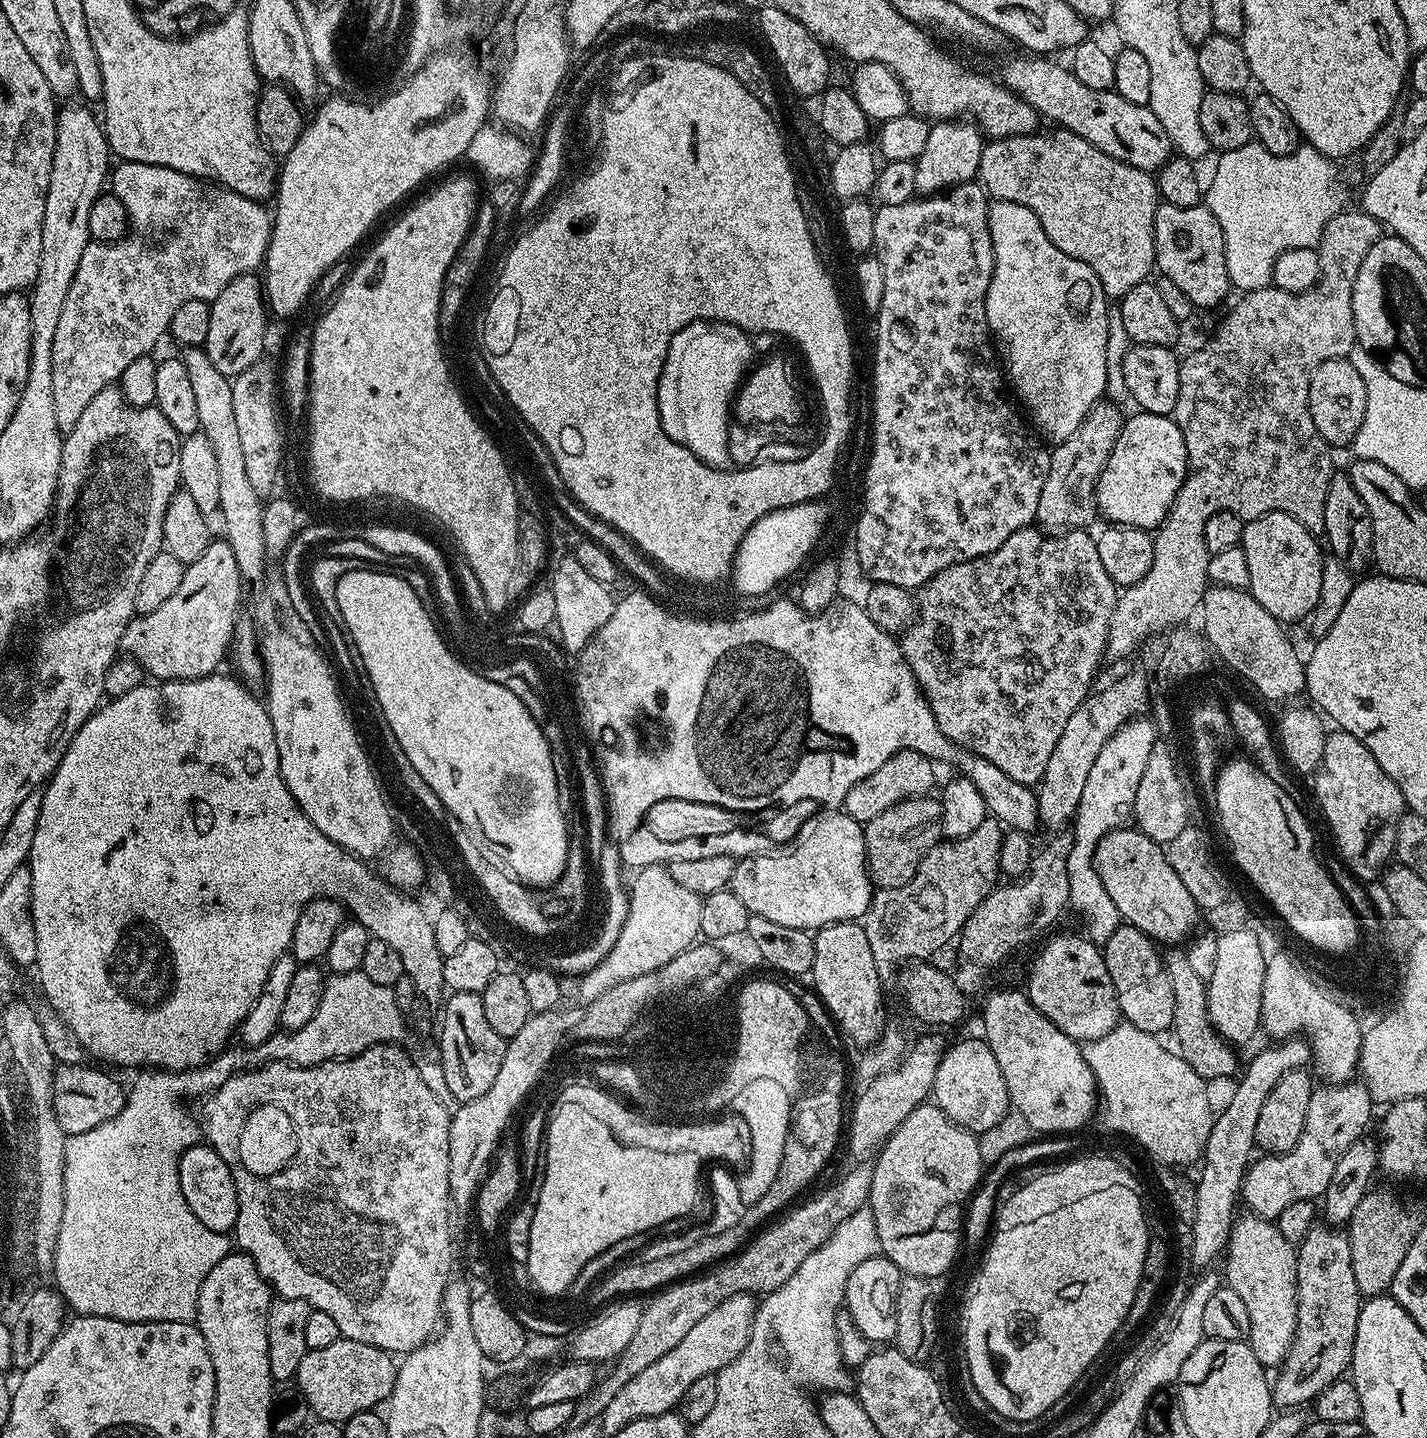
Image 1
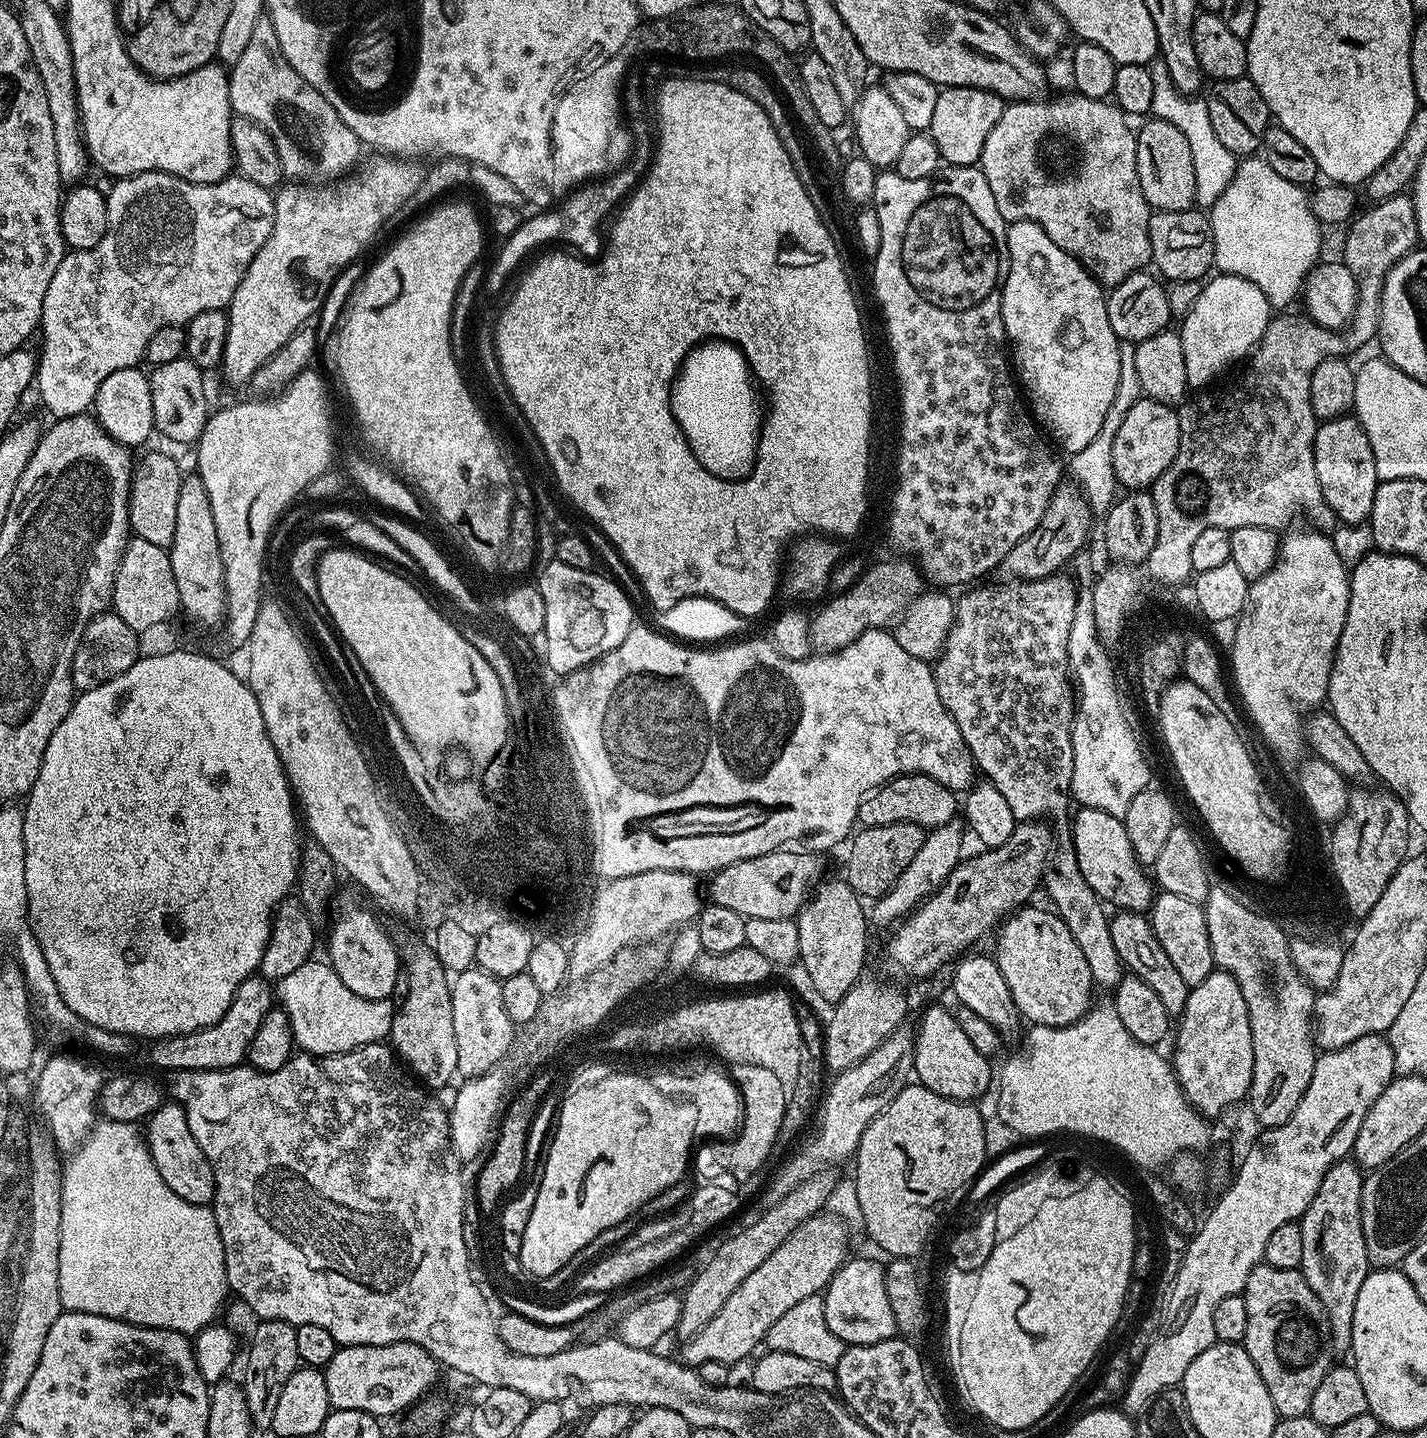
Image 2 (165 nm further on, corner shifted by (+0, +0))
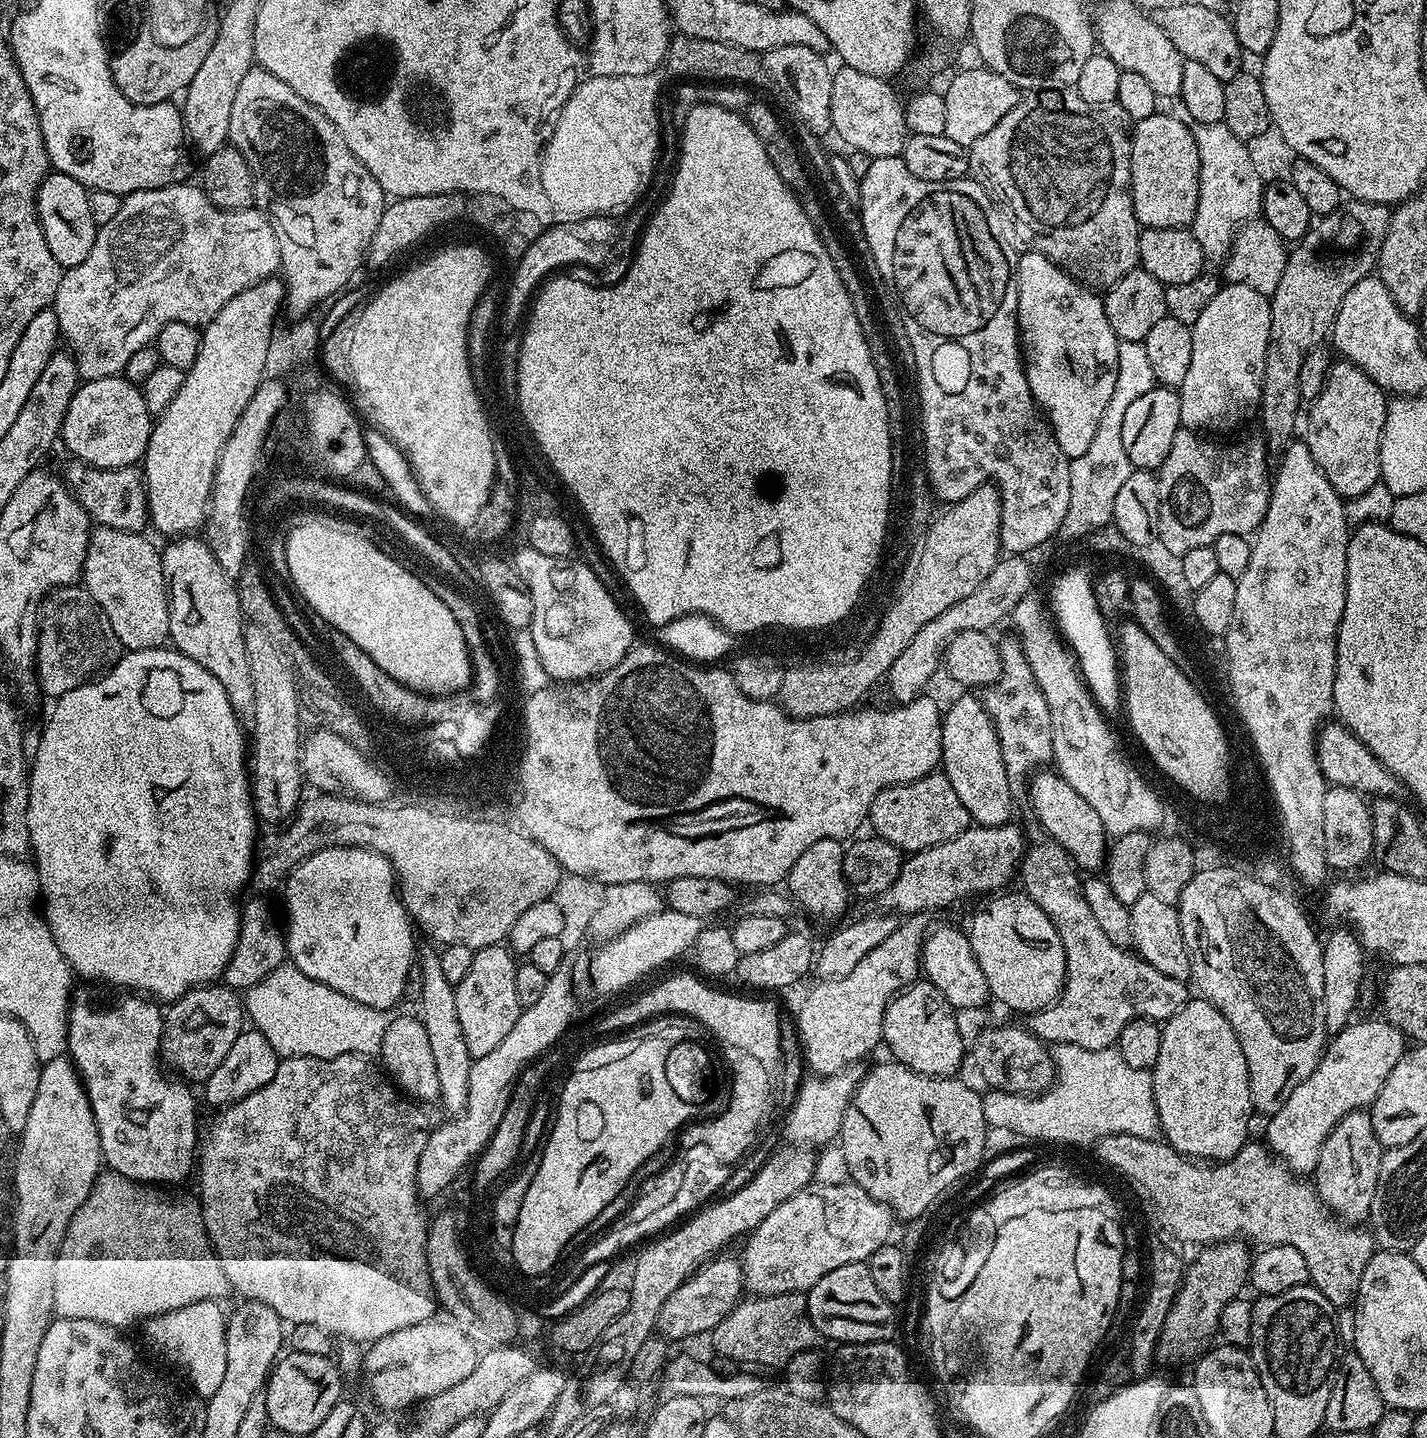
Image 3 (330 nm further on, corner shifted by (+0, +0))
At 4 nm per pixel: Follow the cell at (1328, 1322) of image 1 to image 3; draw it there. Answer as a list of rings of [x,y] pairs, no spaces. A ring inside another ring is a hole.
[[[1361,1110],[1346,1114],[1346,1118],[1342,1118],[1342,1122],[1338,1122],[1338,1126],[1334,1126],[1334,1130],[1330,1130],[1330,1134],[1322,1146],[1322,1154],[1318,1154],[1314,1173],[1314,1187],[1320,1195],[1324,1207],[1329,1209],[1333,1216],[1352,1226],[1359,1225],[1371,1217],[1374,1190],[1378,1186],[1378,1170],[1382,1166],[1384,1154],[1385,1149],[1380,1145],[1374,1134],[1371,1111]]]

